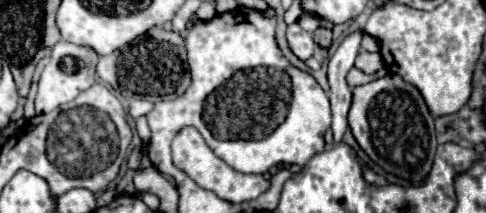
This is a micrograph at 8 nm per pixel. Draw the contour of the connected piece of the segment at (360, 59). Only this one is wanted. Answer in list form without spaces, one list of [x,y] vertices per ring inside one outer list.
[[[360,51],[360,55],[356,57],[356,67],[368,75],[380,71],[384,67],[384,61],[380,57],[380,53],[368,53],[368,51]]]

